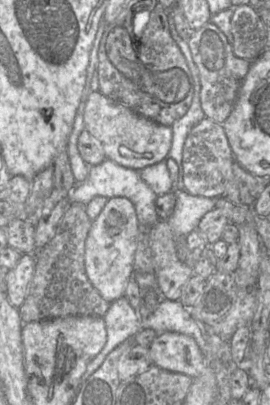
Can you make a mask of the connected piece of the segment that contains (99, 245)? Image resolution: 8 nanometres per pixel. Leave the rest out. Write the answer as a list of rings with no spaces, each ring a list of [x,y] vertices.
[[[114,196],[108,199],[100,214],[92,221],[85,242],[85,270],[90,282],[108,302],[124,296],[134,273],[134,256],[140,237],[140,224],[130,199]]]

